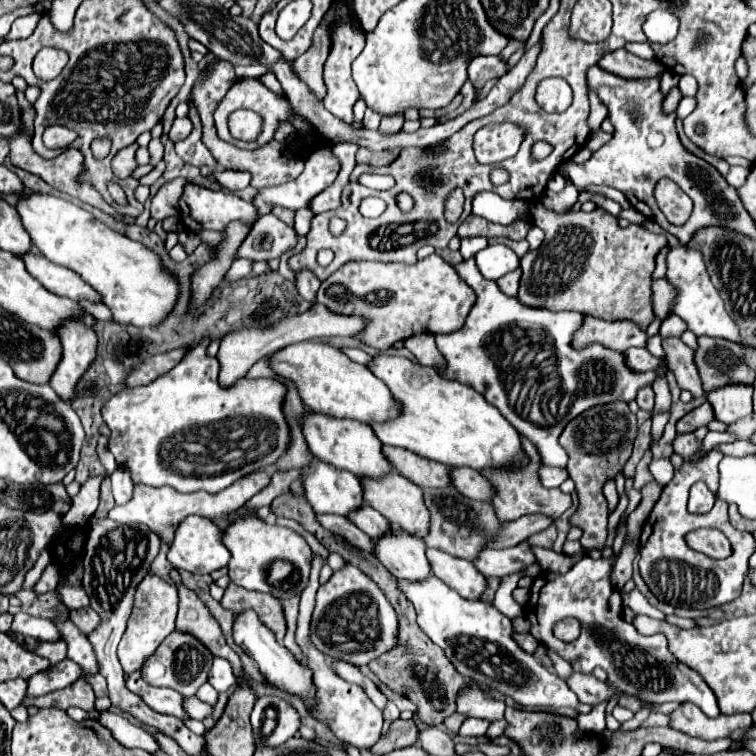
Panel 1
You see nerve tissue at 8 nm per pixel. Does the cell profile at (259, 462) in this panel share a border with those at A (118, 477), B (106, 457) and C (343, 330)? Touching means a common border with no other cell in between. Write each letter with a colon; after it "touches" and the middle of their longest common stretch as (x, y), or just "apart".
A: touches (129, 473)
B: touches (111, 453)
C: touches (218, 376)

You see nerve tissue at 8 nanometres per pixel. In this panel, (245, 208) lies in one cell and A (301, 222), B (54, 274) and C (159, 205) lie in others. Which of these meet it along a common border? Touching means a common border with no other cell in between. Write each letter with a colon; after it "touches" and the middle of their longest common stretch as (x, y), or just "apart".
A: apart
B: apart
C: touches (179, 199)

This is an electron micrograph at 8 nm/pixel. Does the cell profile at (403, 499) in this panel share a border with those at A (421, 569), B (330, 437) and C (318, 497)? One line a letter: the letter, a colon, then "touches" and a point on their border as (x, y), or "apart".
A: touches (408, 532)
B: touches (375, 478)
C: touches (362, 491)

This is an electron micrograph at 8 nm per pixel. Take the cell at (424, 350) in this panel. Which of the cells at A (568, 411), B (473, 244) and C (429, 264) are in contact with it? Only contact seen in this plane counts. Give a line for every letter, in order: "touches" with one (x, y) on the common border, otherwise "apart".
A: touches (439, 352)
B: apart
C: touches (419, 333)

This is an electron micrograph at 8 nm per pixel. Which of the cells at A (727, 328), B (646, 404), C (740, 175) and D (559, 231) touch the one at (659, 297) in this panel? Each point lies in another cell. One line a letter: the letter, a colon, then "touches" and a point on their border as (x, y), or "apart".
A: touches (674, 292)
B: apart
C: apart
D: touches (651, 297)

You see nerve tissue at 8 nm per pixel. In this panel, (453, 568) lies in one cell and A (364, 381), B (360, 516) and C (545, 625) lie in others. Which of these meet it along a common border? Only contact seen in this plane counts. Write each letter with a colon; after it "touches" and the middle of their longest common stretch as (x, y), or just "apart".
A: apart
B: apart
C: apart

